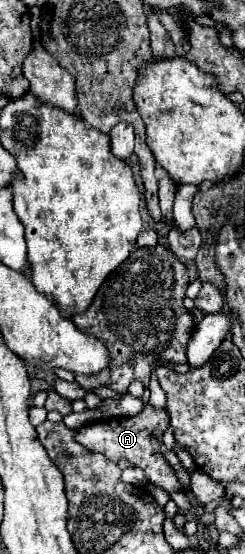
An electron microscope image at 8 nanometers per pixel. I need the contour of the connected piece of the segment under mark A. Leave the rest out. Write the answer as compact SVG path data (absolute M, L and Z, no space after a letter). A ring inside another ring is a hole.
M146 404L144 410L136 416L130 418L112 418L112 420L104 420L104 422L94 422L88 426L80 426L74 432L74 440L78 444L82 444L86 450L90 452L98 452L102 456L106 456L110 462L118 464L118 460L128 460L132 466L138 466L144 470L146 478L154 484L164 488L166 492L182 492L180 482L176 480L176 474L172 470L172 466L166 462L166 458L158 452L154 452L152 448L152 437L162 438L170 425L170 417L165 409L155 409Z

